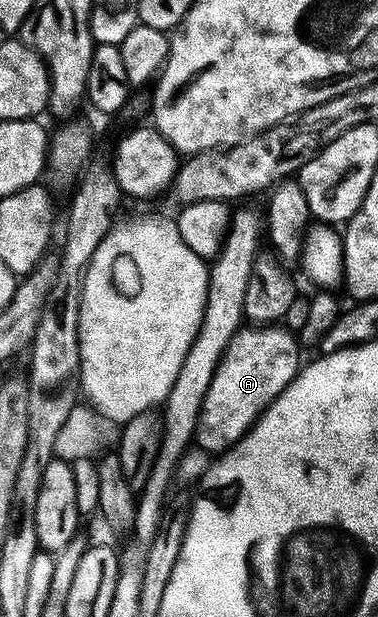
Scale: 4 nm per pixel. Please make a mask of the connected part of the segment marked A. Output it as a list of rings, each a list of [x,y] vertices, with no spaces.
[[[246,324],[238,329],[223,351],[203,398],[197,444],[221,452],[238,442],[298,374],[298,350],[299,339],[285,325]]]

